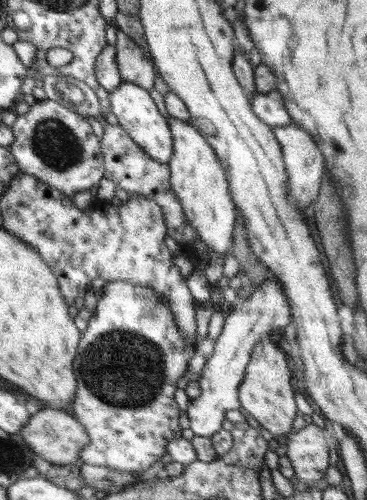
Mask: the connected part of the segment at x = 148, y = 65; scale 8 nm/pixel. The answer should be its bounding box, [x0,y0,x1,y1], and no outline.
[115,30,157,90]

